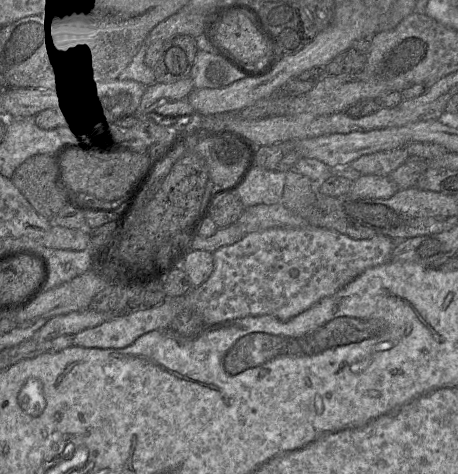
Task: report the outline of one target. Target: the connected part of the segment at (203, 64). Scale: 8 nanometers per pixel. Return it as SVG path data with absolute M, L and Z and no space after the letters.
M198 50L190 78L194 88L223 88L245 75L214 52Z

